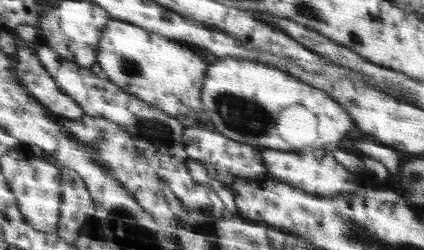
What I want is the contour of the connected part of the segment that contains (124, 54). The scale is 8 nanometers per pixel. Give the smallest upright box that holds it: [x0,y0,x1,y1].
[96,18,213,127]

